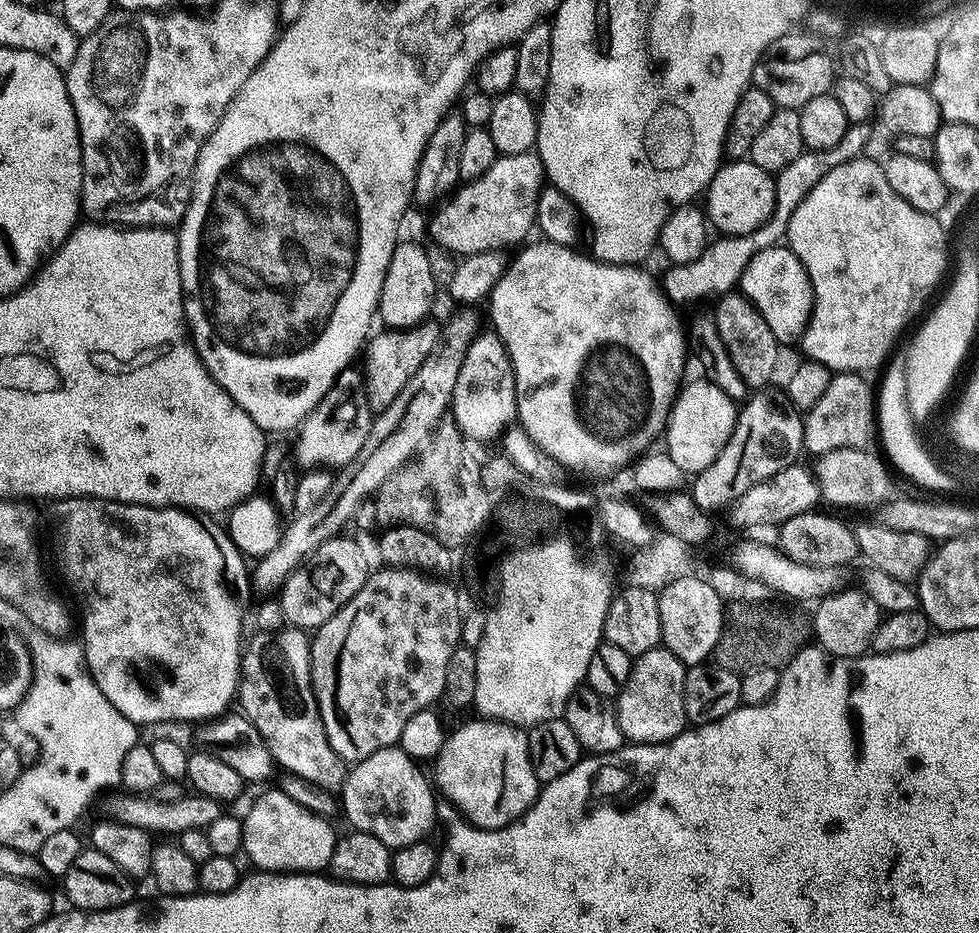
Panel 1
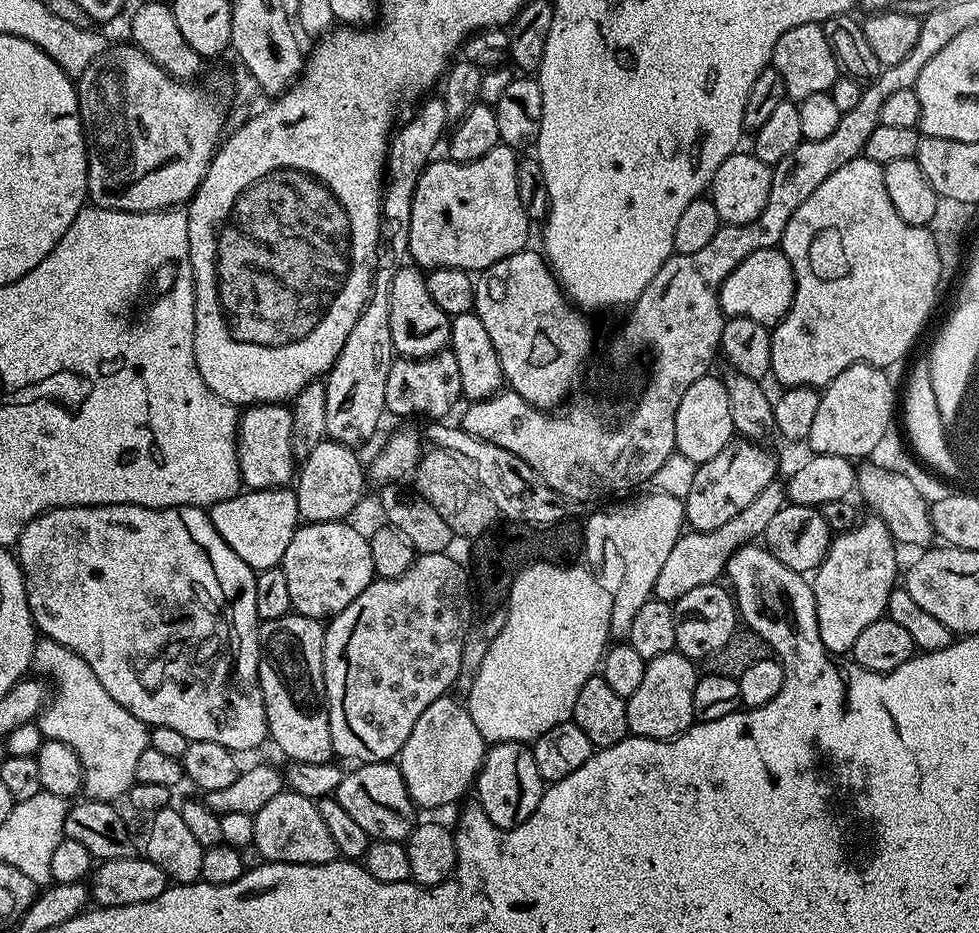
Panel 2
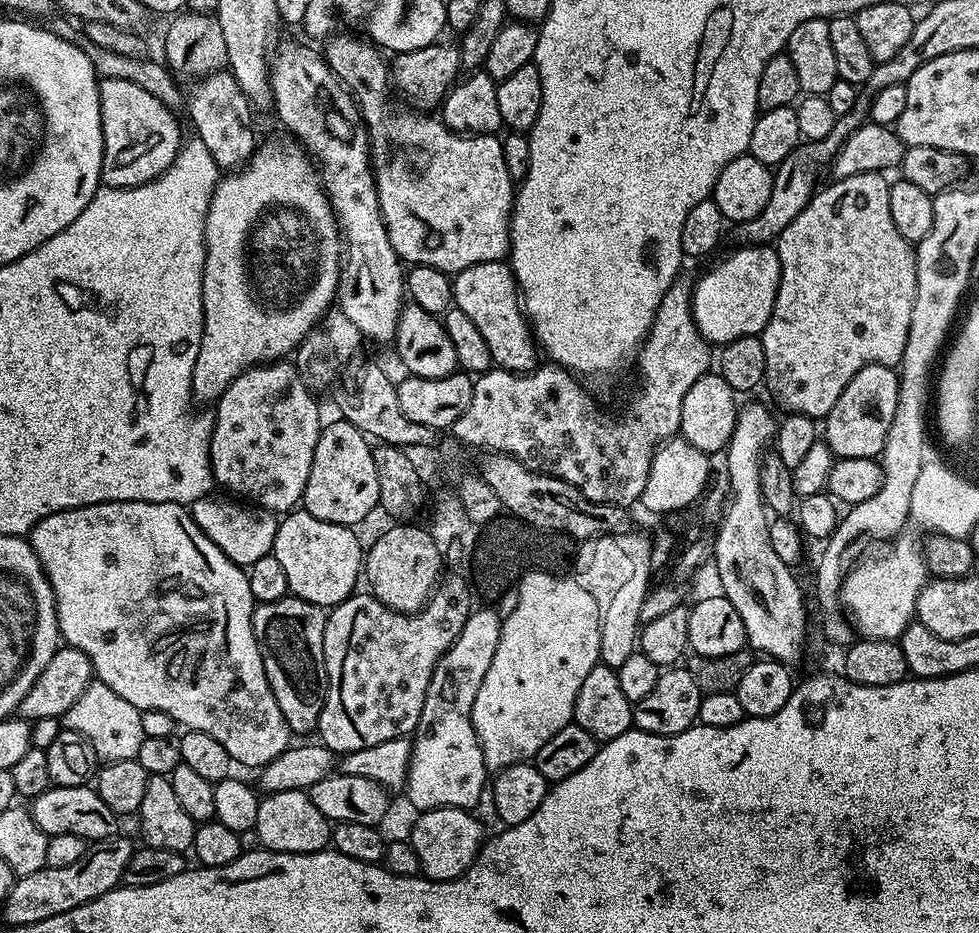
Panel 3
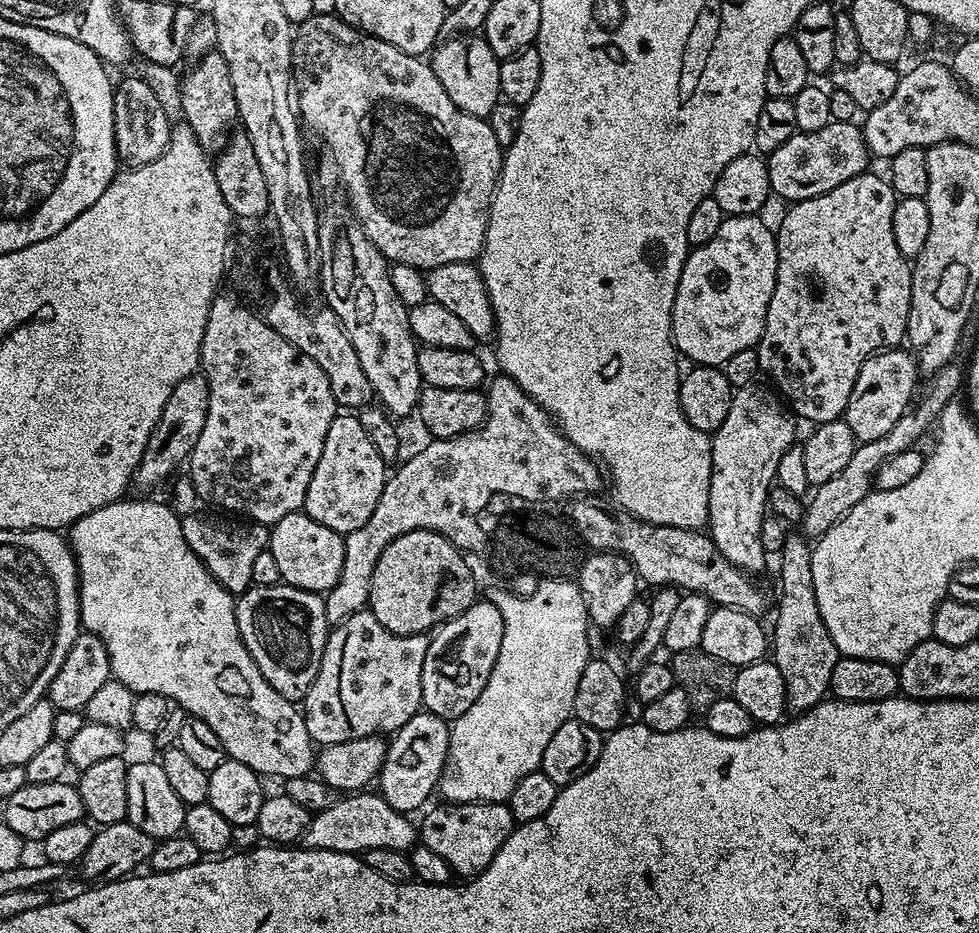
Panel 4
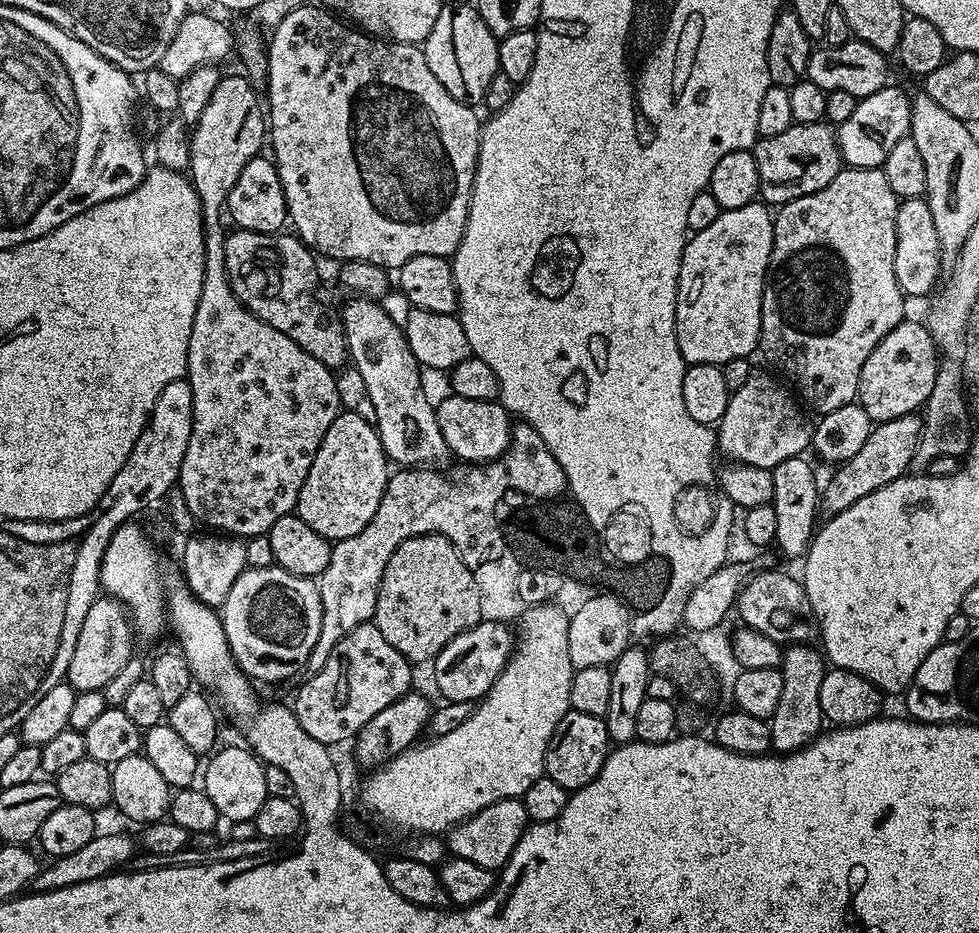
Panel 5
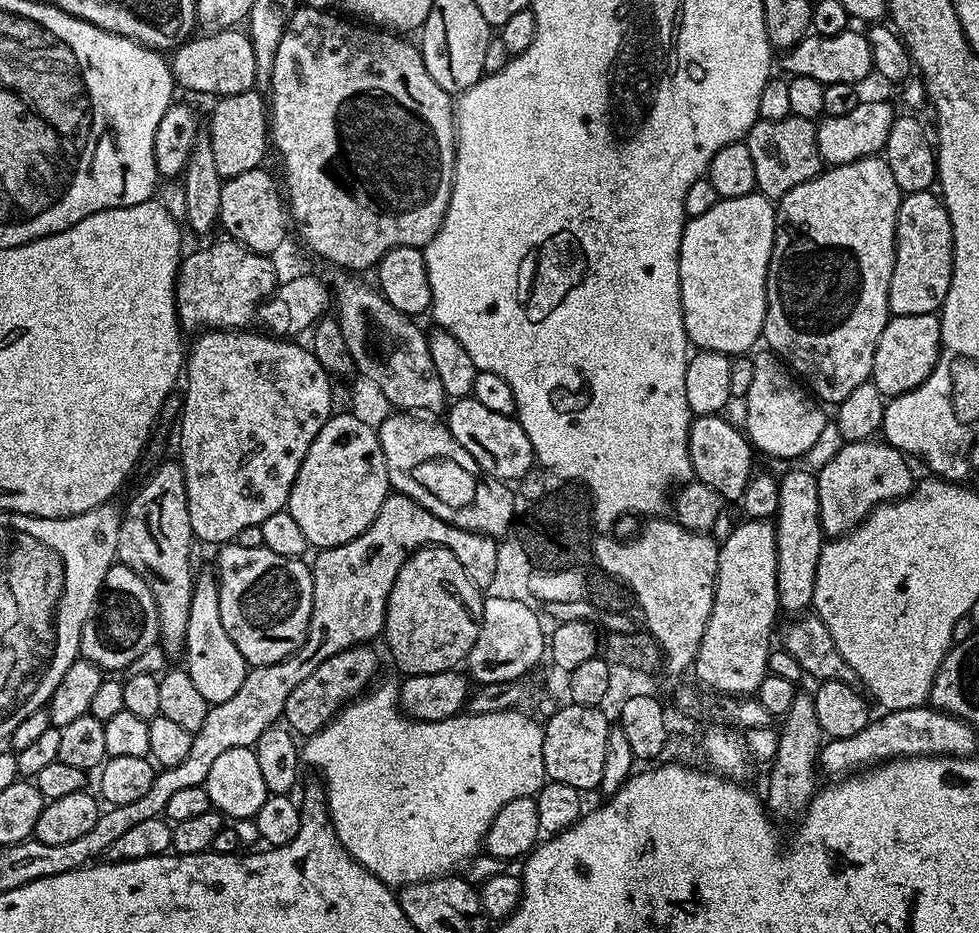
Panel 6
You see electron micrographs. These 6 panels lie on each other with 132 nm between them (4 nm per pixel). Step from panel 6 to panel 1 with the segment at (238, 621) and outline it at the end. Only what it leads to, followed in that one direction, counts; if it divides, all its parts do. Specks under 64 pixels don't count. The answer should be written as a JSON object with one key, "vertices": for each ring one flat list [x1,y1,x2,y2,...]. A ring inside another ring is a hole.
{"vertices":[[283,626,272,631,257,631,255,635,253,640,251,637,247,641,240,661,239,711,258,730,281,769,284,767,287,773,300,776,311,784,329,790,339,789,346,775,346,764,330,746,326,726,320,717,316,692,312,689,312,646,309,633,303,628]]}

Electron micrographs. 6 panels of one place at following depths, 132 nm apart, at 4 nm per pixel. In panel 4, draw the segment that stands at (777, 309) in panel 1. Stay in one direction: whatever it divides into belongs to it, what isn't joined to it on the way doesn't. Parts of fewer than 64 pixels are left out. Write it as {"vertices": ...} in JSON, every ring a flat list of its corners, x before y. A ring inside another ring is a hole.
{"vertices":[[730,216,718,226,718,234,710,242,697,244,689,251,682,266,682,278,674,298,672,311,672,342,681,357,696,366,722,366,741,350,756,348,766,326,766,310,778,270,778,250,773,229,755,216]]}

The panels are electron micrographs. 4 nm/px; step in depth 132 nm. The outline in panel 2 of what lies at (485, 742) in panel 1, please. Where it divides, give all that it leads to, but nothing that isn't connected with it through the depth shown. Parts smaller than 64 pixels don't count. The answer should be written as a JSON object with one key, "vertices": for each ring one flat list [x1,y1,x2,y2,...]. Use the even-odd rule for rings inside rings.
{"vertices":[[511,740,505,744,493,744,487,749,484,763,480,765,480,773,474,781,474,796,480,809,499,828,513,828,534,810,543,794,546,782,538,774,538,766,534,762,534,754,527,743]]}

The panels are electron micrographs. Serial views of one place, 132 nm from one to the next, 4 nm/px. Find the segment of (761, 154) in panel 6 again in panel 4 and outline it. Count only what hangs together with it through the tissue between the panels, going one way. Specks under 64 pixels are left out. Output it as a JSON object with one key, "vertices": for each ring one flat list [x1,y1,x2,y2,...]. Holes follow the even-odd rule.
{"vertices":[[833,120,822,126,822,130,797,130,788,141,778,146,778,150,767,153,772,196,781,196,787,202,818,198,834,190,834,186,842,186,842,182,850,182,850,178,869,171,868,160,868,141,859,123]]}

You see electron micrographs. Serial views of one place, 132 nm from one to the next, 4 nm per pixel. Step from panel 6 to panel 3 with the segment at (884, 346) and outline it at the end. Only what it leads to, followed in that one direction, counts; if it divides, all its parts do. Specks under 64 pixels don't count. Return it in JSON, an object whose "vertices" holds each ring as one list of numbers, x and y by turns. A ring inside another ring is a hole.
{"vertices":[[868,364,842,390,838,402,822,420,822,440,827,444,833,457,876,458,884,448,886,430,894,418,894,406,898,406,900,378,895,367,887,364]]}

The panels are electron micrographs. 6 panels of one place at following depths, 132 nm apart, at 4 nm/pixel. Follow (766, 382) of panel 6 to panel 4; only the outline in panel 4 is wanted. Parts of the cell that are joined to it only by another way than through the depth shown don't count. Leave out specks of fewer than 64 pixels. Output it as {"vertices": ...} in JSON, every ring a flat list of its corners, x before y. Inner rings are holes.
{"vertices":[[760,382,745,384,743,388,737,388,732,393,732,405,726,414,726,422,722,422,722,426,712,436,712,477,710,478,710,502,708,503,708,522,707,531,710,533,712,540,718,546,718,550,727,560,734,566,738,566,743,572,749,574,757,574,764,568,764,559,766,553,762,542,760,541,760,531,762,530,762,522,766,515,766,505,768,502,768,490,773,487,776,479,776,471,778,470,778,462,782,459,782,454,786,454,788,448,793,447,797,443,796,440,796,424,798,420,795,415,786,407,785,401,771,387,763,388]]}

